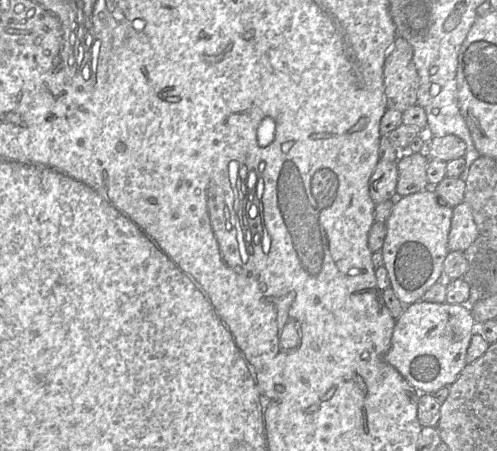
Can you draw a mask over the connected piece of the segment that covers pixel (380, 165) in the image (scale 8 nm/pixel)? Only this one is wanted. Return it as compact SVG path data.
M379 160L369 179L369 194L374 204L397 198L397 161Z

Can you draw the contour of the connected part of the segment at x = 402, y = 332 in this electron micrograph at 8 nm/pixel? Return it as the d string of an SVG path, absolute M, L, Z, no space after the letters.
M419 300L405 306L396 319L385 361L417 391L433 394L442 387L449 387L466 366L466 352L476 330L476 322L468 305Z

